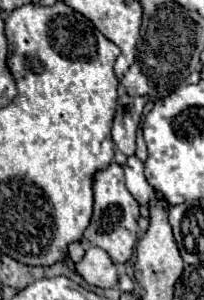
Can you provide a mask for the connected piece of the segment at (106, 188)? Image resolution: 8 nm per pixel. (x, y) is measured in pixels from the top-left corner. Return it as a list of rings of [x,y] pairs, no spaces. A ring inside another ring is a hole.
[[[118,163],[102,169],[94,179],[94,215],[84,233],[84,241],[102,247],[116,265],[126,263],[132,257],[134,245],[138,241],[138,217],[140,205],[124,185],[124,169]]]

